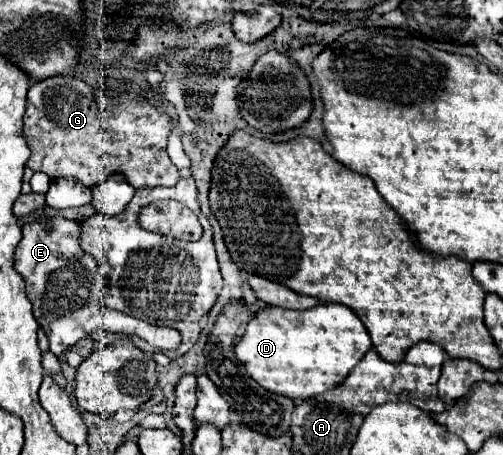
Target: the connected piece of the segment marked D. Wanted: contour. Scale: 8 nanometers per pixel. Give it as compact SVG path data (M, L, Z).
M319 304L301 312L267 306L251 318L235 356L259 386L291 400L307 400L341 386L371 348L363 322L343 304Z

